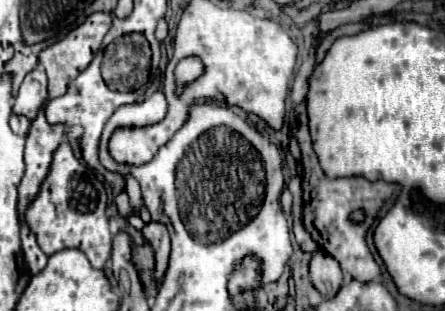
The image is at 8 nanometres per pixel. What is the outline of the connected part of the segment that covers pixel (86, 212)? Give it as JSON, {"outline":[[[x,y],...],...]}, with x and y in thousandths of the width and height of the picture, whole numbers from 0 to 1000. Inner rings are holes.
{"outline":[[[153,450],[126,482],[108,572],[94,592],[85,637],[63,662],[58,707],[85,765],[99,817],[121,817],[144,797],[180,797],[211,862],[234,862],[252,804],[252,752],[238,695],[238,611],[229,566],[198,547],[162,489]]]}

